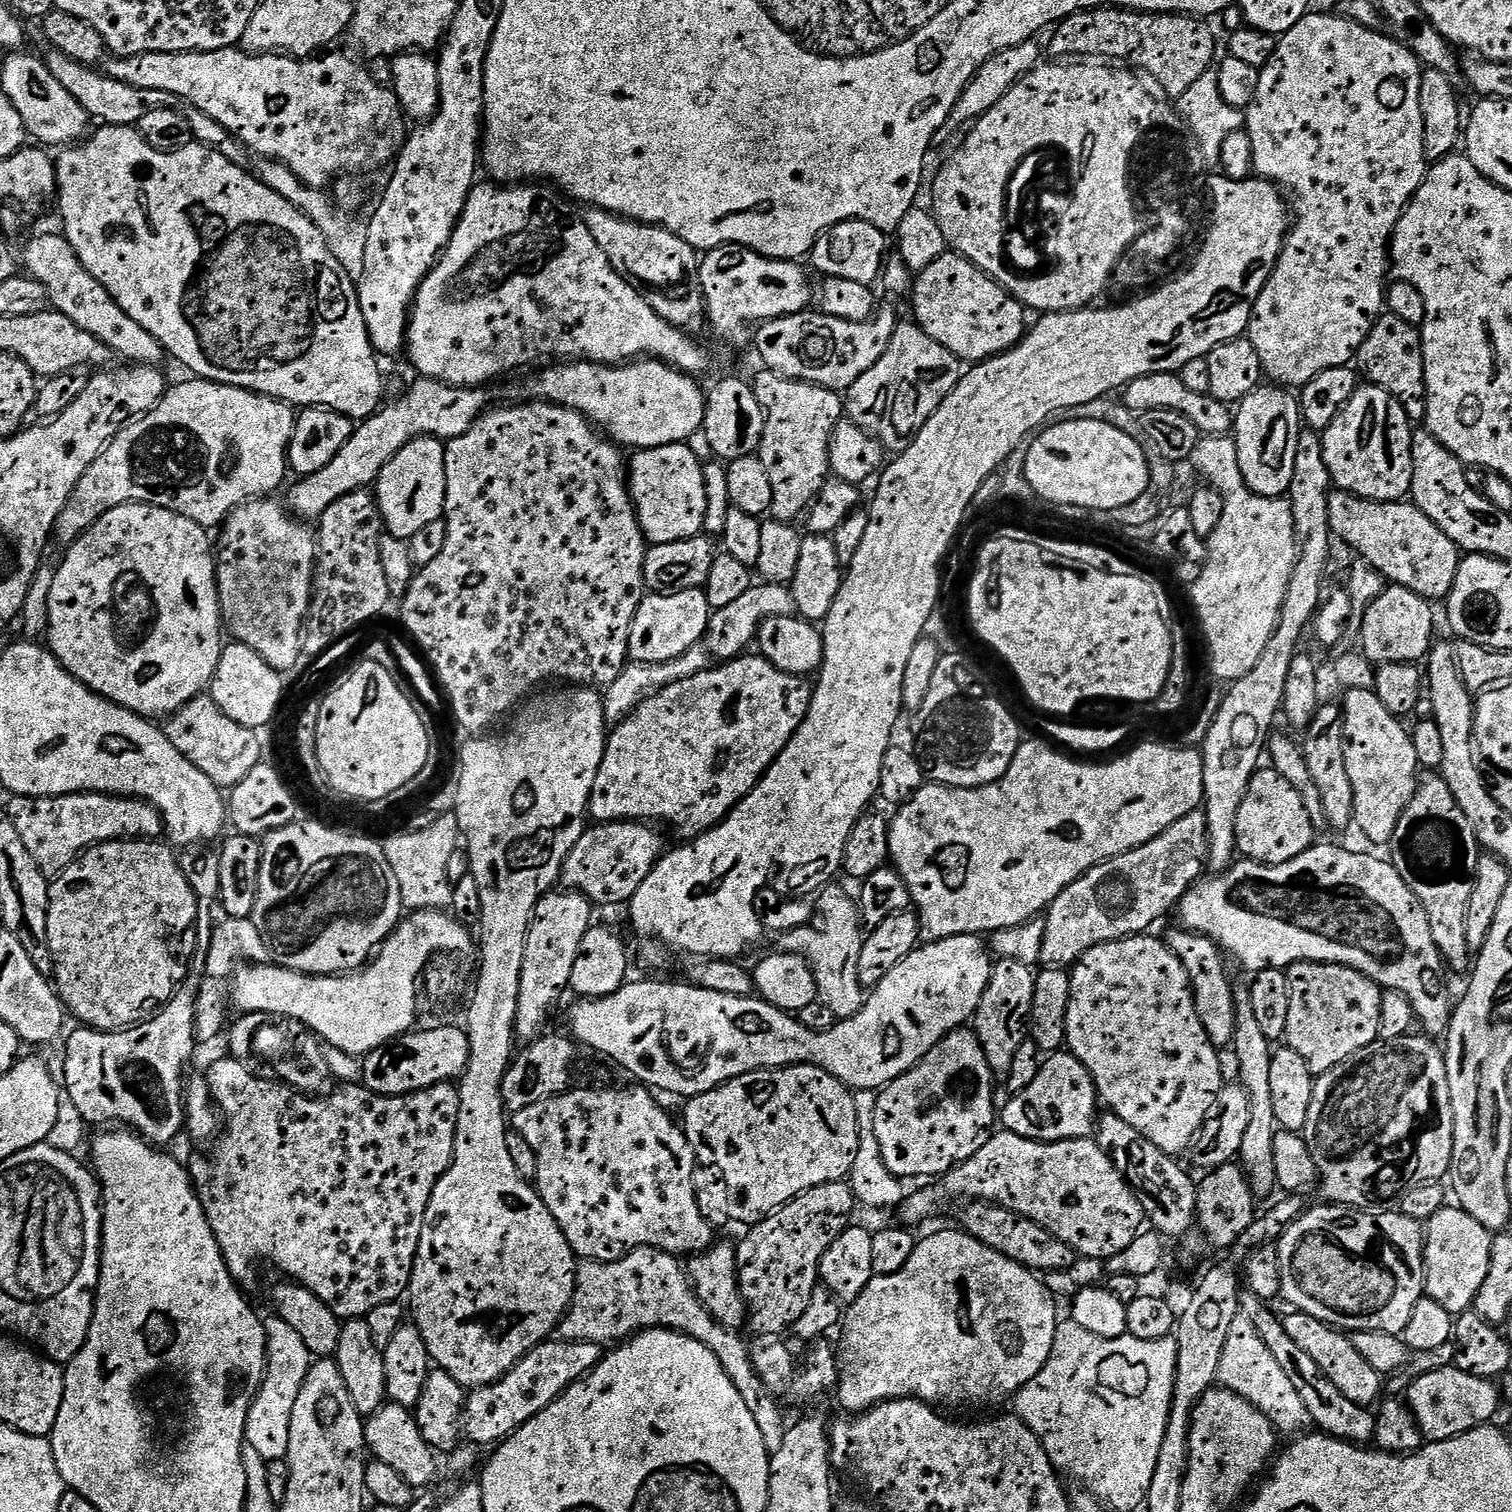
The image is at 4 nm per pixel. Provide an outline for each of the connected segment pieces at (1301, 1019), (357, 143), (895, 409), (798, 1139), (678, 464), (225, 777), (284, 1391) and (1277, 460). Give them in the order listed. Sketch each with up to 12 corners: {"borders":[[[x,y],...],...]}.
{"borders":[[[1341,964],[1286,973],[1286,1044],[1314,1074],[1377,1043],[1384,992]],[[340,52],[109,59],[324,190],[389,167],[391,87]],[[915,319],[847,388],[847,419],[905,452],[962,361]],[[817,1064],[693,1096],[682,1127],[752,1218],[847,1181],[853,1089]],[[687,443],[631,457],[649,545],[704,532],[702,461]],[[210,694],[167,717],[166,738],[222,790],[264,760],[260,732]],[[267,1321],[268,1371],[246,1443],[269,1462],[290,1450],[294,1402],[314,1363],[290,1322]],[[1255,388],[1234,412],[1238,466],[1273,498],[1294,478],[1299,399]]]}

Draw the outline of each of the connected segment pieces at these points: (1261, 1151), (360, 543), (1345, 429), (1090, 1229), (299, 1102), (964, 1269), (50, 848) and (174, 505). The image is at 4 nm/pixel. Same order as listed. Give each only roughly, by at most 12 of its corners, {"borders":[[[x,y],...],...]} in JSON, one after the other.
{"borders":[[[1234,991],[1239,1083],[1251,1110],[1239,1159],[1257,1197],[1278,1188],[1270,1098],[1274,1044],[1251,991]],[[375,495],[330,502],[318,524],[308,658],[390,601]],[[1365,383],[1322,433],[1333,485],[1412,491],[1413,421]],[[997,1131],[911,1193],[905,1225],[947,1200],[998,1204],[1081,1257],[1145,1231],[1143,1199],[1092,1138]],[[206,1071],[192,1186],[241,1289],[409,1291],[460,1090]],[[963,1230],[843,1313],[842,1404],[1000,1404],[1057,1297]],[[107,792],[12,796],[42,874],[95,844],[160,840],[160,811]],[[187,379],[82,474],[57,541],[153,504],[206,529],[289,475],[283,400]]]}

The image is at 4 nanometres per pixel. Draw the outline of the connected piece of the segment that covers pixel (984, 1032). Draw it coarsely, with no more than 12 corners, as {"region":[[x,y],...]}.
{"region":[[997,959],[974,1017],[993,1073],[1030,1032],[1036,972]]}

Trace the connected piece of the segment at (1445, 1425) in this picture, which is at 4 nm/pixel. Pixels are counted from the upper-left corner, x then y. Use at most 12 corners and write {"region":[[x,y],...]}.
{"region":[[1453,1366],[1413,1380],[1406,1403],[1425,1437],[1495,1421],[1502,1392]]}

